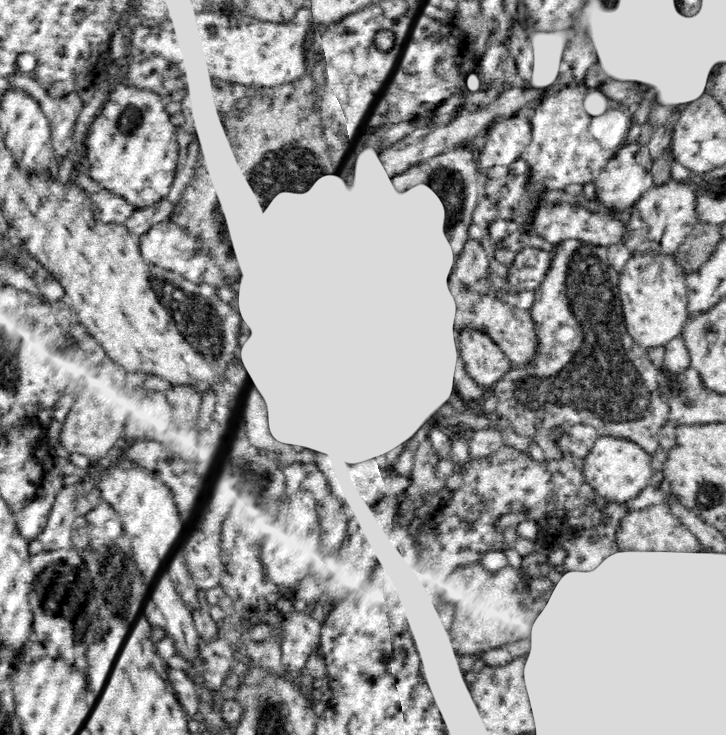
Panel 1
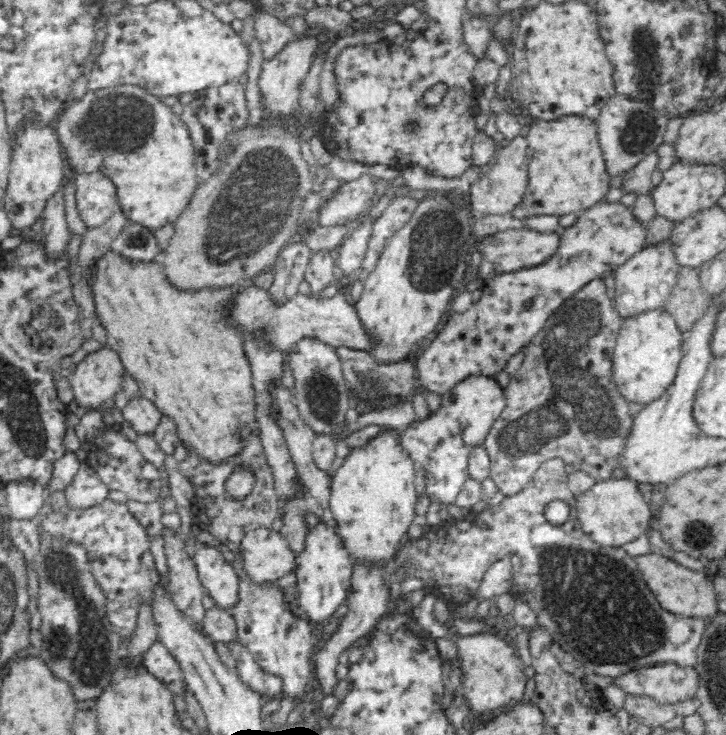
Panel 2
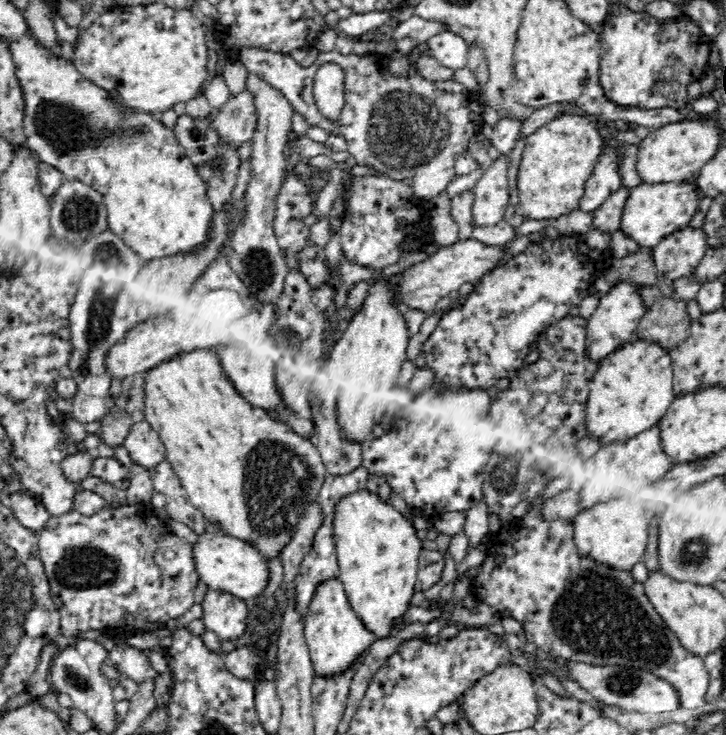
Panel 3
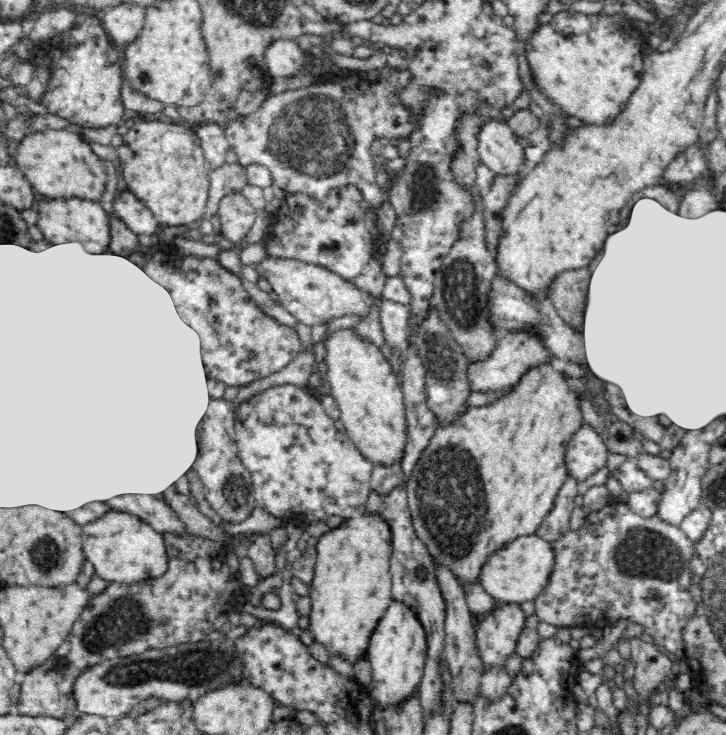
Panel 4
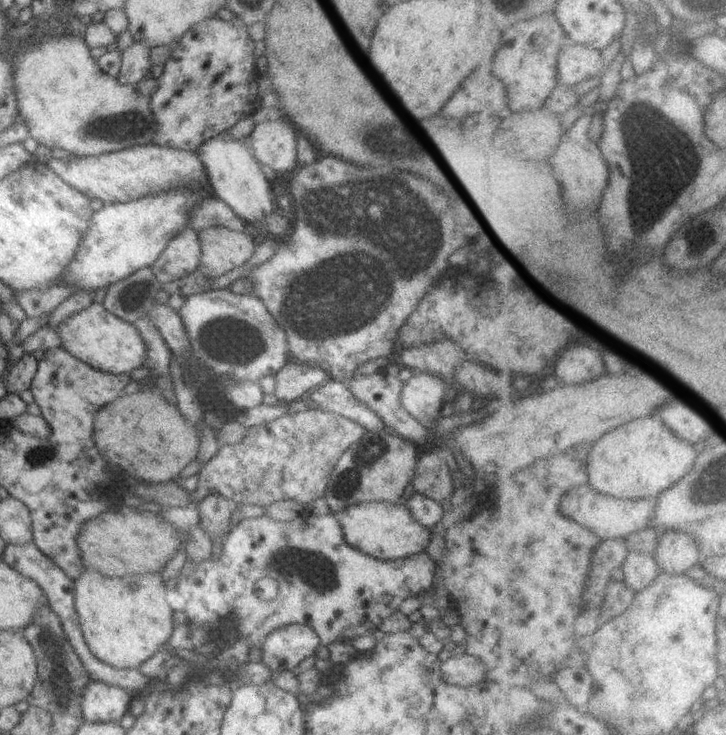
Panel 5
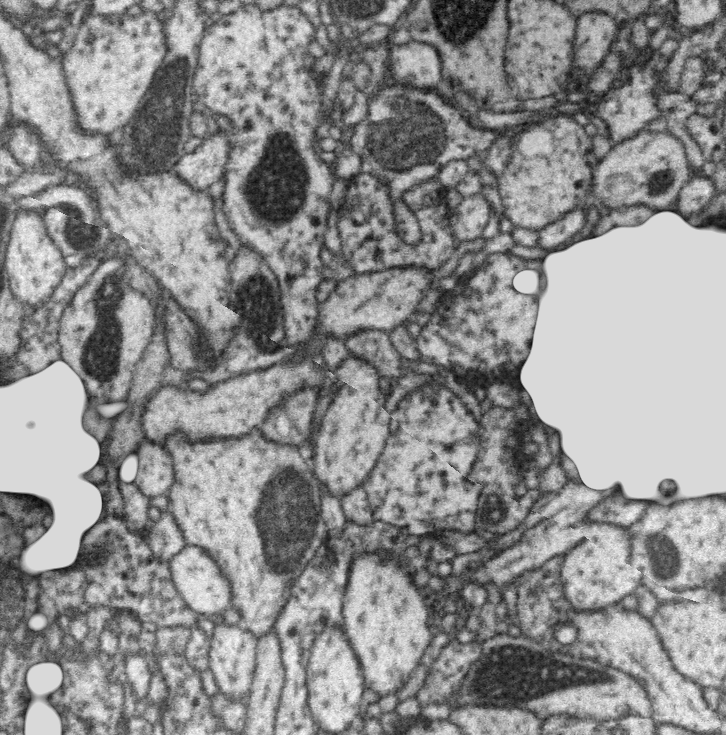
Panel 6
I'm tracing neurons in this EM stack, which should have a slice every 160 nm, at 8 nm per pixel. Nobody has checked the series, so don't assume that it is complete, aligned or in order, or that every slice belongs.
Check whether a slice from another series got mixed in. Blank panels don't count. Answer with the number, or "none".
5

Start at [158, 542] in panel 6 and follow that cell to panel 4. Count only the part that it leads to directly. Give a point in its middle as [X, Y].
[558, 519]

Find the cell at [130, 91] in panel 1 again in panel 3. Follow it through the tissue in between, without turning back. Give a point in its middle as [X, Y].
[155, 200]

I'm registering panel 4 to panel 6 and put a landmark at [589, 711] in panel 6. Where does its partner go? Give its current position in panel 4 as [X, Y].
[144, 706]

